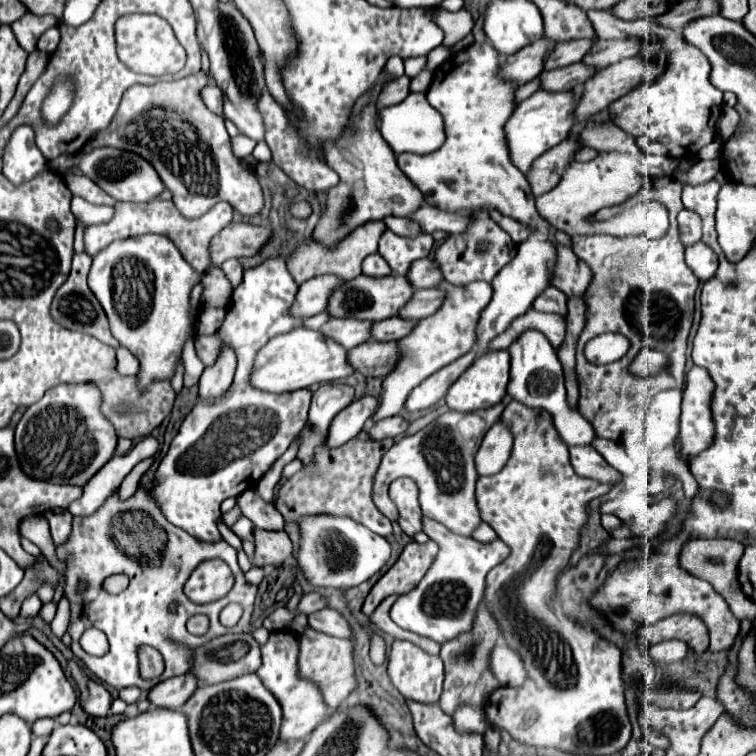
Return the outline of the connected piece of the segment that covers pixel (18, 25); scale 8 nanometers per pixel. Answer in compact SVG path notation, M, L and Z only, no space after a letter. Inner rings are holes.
M25 12L17 22L11 24L11 30L13 30L19 46L27 52L33 52L37 48L39 36L51 26L55 26L53 16L35 16L31 12Z

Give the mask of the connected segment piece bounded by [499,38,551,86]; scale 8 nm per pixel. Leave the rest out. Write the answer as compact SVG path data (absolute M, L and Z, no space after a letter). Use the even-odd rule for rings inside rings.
M547 38L521 48L519 52L505 58L505 62L499 66L499 76L503 76L503 80L515 80L519 86L537 78L543 72L543 60L549 48L551 42Z

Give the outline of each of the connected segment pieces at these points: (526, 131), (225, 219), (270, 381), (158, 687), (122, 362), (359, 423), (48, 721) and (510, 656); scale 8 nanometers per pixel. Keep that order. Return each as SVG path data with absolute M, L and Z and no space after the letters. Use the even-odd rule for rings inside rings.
M537 90L527 100L519 102L515 106L515 112L511 114L511 120L507 120L507 148L511 152L511 162L521 170L527 172L531 162L547 152L549 148L563 142L575 124L573 110L577 106L577 94L575 92L545 92Z
M151 200L147 204L131 204L131 202L117 202L115 206L115 218L107 224L99 226L87 226L85 228L85 246L91 256L95 256L99 250L109 246L113 240L129 238L129 236L141 236L141 234L161 234L167 236L183 254L183 258L195 268L195 272L203 274L209 266L209 240L231 222L233 208L227 202L215 204L207 214L203 214L199 220L183 220L183 216L177 212L175 204L171 200Z
M295 328L287 334L271 338L257 354L255 368L251 370L251 386L263 392L293 392L313 384L335 382L353 374L347 362L347 350L333 340L325 340L319 330Z
M183 674L183 676L167 678L167 680L161 680L159 684L155 684L149 690L147 700L151 702L151 706L177 710L189 700L189 696L191 696L191 692L195 692L195 688L197 688L195 676Z
M119 348L117 350L117 372L119 374L139 374L139 360L127 350L127 348Z
M365 396L343 408L343 412L339 412L339 416L335 416L335 420L331 422L331 432L327 434L327 446L337 448L355 438L363 430L365 420L369 420L369 416L375 412L377 404L379 404L377 398Z
M41 718L41 720L35 720L31 724L31 730L33 730L33 736L49 736L55 728L55 720L53 718Z
M497 644L491 650L491 672L495 672L495 678L499 678L501 686L511 686L507 682L513 680L515 674L523 676L525 680L525 670L519 654L505 644Z

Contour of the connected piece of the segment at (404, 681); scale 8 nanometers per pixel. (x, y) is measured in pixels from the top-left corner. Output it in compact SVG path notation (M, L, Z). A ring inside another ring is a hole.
M395 640L391 644L391 652L387 656L387 674L391 678L391 684L399 688L399 692L405 698L425 702L425 704L435 704L439 702L441 696L441 686L443 686L443 662L439 656L429 656L423 652L419 646L405 642L405 640Z

